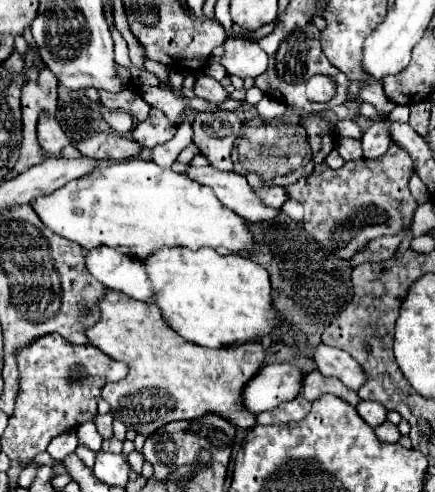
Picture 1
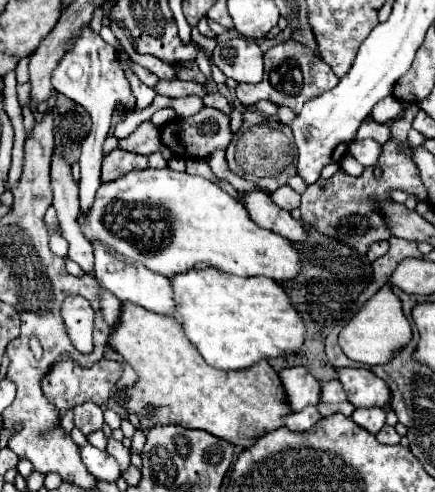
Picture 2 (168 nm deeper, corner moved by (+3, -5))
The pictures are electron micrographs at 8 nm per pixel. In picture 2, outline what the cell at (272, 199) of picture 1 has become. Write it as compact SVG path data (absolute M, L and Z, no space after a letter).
M289 185L279 187L277 191L271 193L271 199L273 199L279 207L283 207L283 209L287 209L287 211L299 207L299 197L301 197L301 195L299 195L297 191L293 191Z

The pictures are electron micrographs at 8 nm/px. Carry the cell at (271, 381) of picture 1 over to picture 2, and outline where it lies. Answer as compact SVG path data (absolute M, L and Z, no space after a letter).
M289 367L279 371L285 389L285 401L291 411L301 411L307 405L317 405L321 383L305 367Z

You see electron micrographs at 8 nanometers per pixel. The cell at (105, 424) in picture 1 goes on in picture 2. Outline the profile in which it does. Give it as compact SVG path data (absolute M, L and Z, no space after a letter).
M87 401L83 405L77 405L73 409L73 413L75 413L75 427L83 435L91 435L91 433L103 429L103 411L99 405Z

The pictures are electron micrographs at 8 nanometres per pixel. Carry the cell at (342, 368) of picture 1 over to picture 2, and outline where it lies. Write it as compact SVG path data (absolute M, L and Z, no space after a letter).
M341 367L335 369L337 377L355 407L387 407L389 387L383 379L369 373L367 369Z

